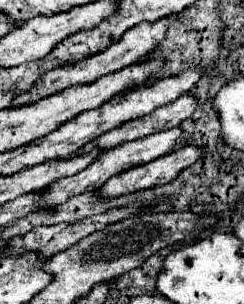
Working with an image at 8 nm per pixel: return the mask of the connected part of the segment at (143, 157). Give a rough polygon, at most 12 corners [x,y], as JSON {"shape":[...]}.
{"shape":[[182,127],[100,153],[50,183],[40,207],[100,189],[110,177],[170,153]]}

